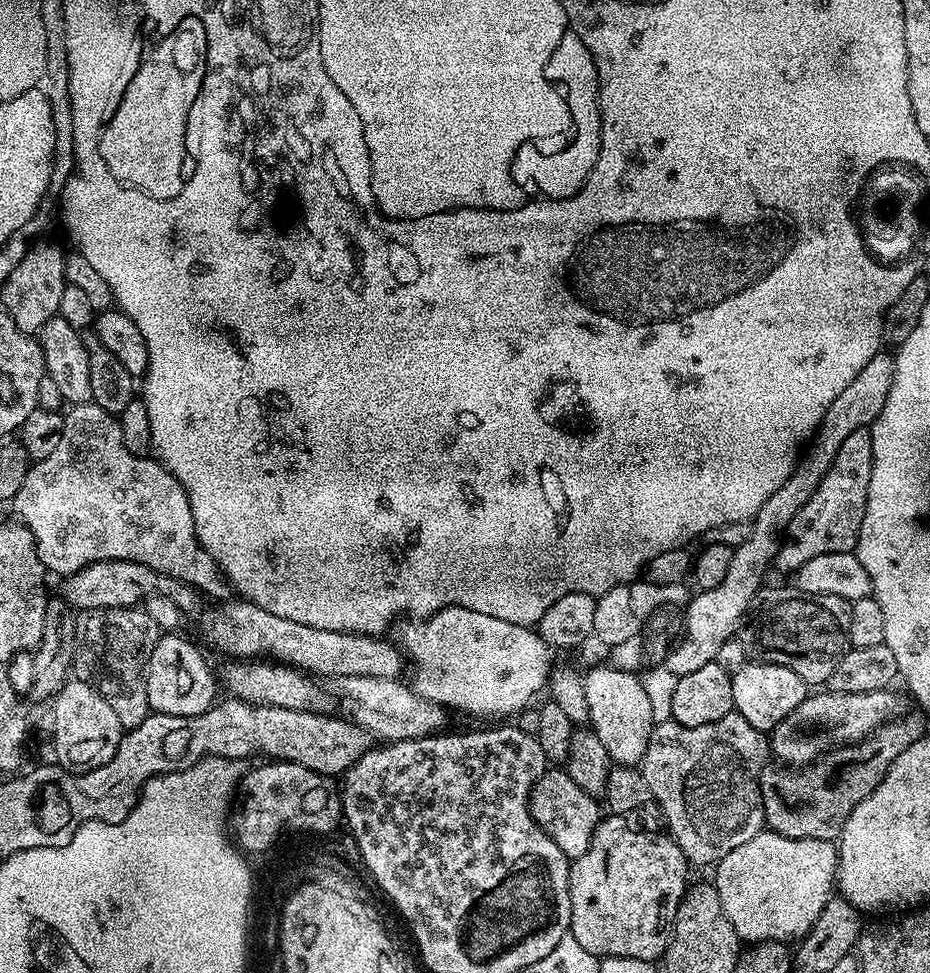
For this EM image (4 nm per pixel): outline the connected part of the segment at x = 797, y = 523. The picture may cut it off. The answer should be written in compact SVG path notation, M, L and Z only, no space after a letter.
M861 430L850 434L840 446L830 462L822 482L808 501L794 514L783 533L780 547L777 550L775 567L780 567L788 574L795 574L810 558L818 554L850 552L855 549L856 539L860 537L862 518L866 514L870 470L872 469L872 434Z

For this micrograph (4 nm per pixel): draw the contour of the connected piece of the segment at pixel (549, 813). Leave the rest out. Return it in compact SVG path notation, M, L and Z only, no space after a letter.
M552 766L545 770L528 795L529 814L569 861L578 859L590 846L590 838L602 819L602 808L600 812L596 804L599 804L597 797L586 794L563 767Z

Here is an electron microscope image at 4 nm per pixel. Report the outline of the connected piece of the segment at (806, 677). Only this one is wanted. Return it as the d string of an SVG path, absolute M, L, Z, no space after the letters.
M791 594L785 600L772 604L760 612L760 625L756 628L756 640L768 652L776 652L775 663L784 664L798 674L809 686L823 685L834 674L834 666L842 662L850 645L846 627L846 601L837 596L810 596Z

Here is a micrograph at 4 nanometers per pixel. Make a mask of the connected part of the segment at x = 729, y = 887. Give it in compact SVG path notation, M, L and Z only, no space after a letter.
M761 830L754 838L750 838L750 842L742 842L742 846L738 846L738 850L730 850L730 854L726 854L726 858L722 858L715 865L714 871L716 871L714 890L719 894L724 913L730 918L730 922L734 926L734 930L739 934L741 941L783 940L785 942L796 942L821 923L820 915L823 914L824 907L828 904L828 895L834 892L834 885L838 880L838 848L831 840L819 840L818 838L806 838L805 836L793 836L783 832Z

